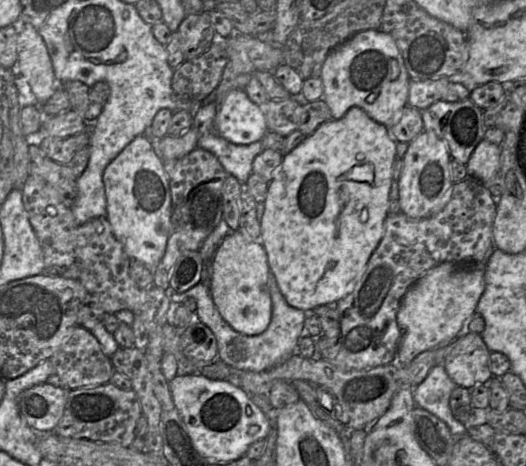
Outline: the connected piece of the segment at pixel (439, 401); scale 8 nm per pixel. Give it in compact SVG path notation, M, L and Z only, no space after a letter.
M435 365L427 377L414 388L417 407L423 408L444 421L456 437L465 436L466 425L456 420L449 406L451 392L457 387L443 365Z

